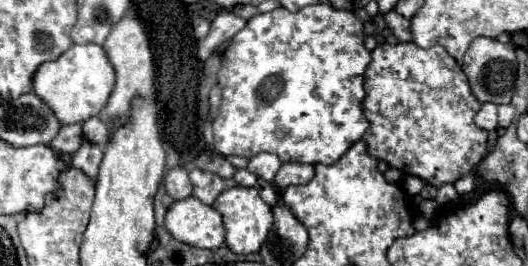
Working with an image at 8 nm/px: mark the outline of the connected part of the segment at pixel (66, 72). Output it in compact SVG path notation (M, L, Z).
M72 44L58 60L44 62L32 76L32 92L52 108L60 124L84 122L98 116L114 88L114 68L98 44Z

